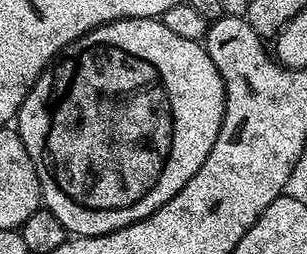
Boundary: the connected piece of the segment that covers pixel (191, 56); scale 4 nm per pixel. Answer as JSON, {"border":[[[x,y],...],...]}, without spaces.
{"border":[[[162,19],[115,20],[112,24],[102,24],[101,27],[87,32],[81,38],[77,38],[69,46],[65,46],[62,52],[44,68],[42,74],[37,78],[35,85],[29,90],[25,102],[20,106],[19,115],[17,117],[17,131],[21,142],[25,142],[25,150],[29,150],[29,158],[33,158],[33,166],[37,170],[37,178],[39,179],[41,194],[43,195],[43,204],[54,214],[57,218],[57,222],[61,222],[61,226],[65,226],[68,233],[74,234],[75,236],[104,236],[114,229],[124,228],[133,222],[137,222],[141,218],[145,218],[149,214],[153,214],[165,202],[169,202],[169,198],[176,196],[181,190],[181,186],[185,186],[185,182],[189,182],[189,178],[193,178],[193,174],[197,174],[197,170],[201,170],[201,162],[205,162],[205,158],[209,158],[209,150],[213,150],[213,142],[217,142],[217,134],[221,130],[224,95],[223,79],[217,70],[217,66],[213,66],[213,58],[209,58],[206,47],[204,47],[200,41],[180,38],[179,35],[172,34],[169,29],[163,25]]]}

